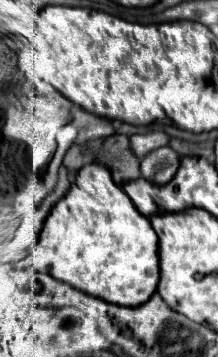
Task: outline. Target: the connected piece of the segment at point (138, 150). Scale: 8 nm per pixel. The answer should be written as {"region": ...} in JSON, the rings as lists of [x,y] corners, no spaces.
{"region":[[[146,132],[146,134],[134,134],[134,136],[130,136],[130,146],[132,146],[132,152],[138,158],[144,158],[148,152],[166,146],[168,140],[170,138],[168,138],[166,132]]]}

